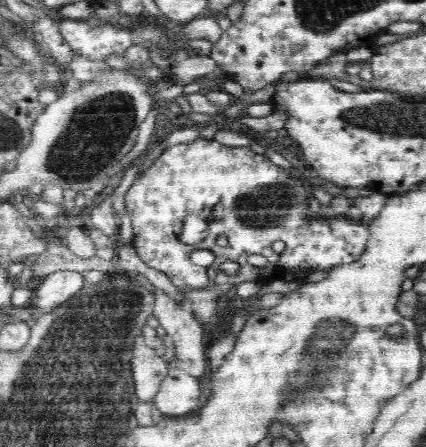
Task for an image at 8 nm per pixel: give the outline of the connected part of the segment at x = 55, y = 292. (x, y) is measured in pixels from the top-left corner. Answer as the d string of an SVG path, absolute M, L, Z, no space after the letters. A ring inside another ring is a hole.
M57 271L33 284L35 295L32 306L38 307L43 314L60 308L64 301L76 295L84 287L84 277L77 271Z

